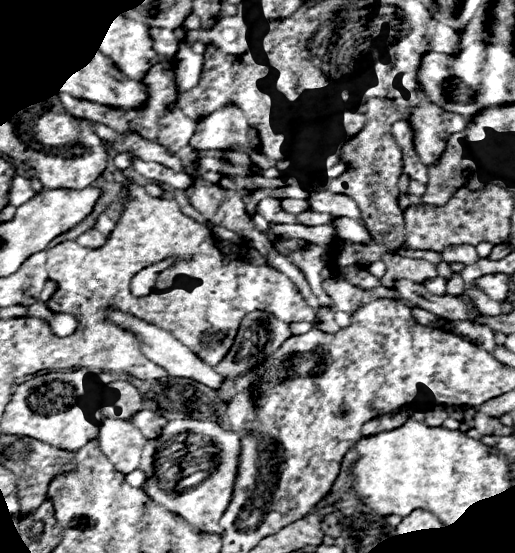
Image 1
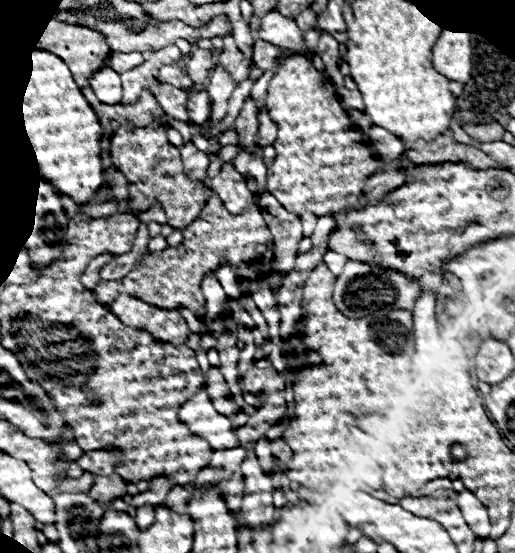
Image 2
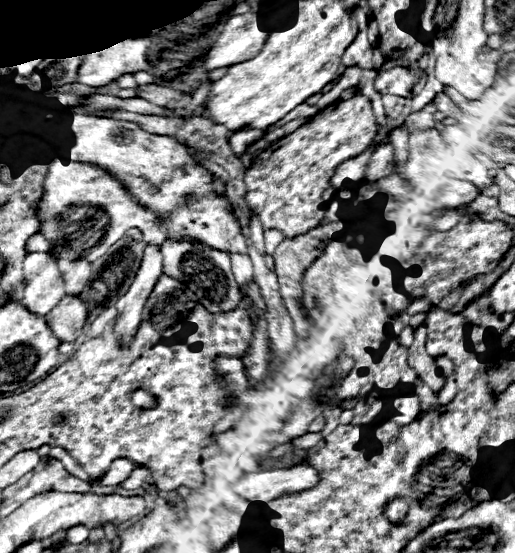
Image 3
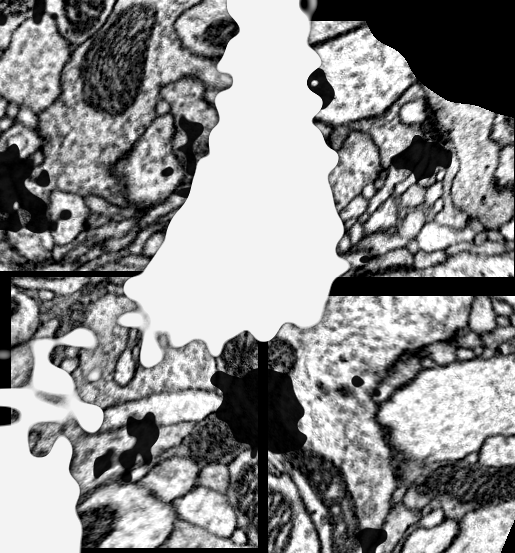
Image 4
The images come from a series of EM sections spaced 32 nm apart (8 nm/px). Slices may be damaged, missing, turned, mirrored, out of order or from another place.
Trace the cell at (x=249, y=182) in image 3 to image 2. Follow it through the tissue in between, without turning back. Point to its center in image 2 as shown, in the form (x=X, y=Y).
(x=323, y=165)

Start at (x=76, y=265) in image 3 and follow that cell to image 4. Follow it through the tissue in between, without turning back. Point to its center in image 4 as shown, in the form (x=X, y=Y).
(x=215, y=476)

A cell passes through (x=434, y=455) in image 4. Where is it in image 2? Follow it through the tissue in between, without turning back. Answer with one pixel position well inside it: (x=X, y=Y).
(x=391, y=41)

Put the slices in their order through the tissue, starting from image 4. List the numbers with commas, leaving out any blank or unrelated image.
4, 1, 2, 3

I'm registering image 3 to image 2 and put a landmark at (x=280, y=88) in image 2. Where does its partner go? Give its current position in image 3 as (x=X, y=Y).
(x=365, y=129)

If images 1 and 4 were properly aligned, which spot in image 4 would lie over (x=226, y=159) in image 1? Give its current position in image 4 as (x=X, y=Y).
(x=93, y=237)

